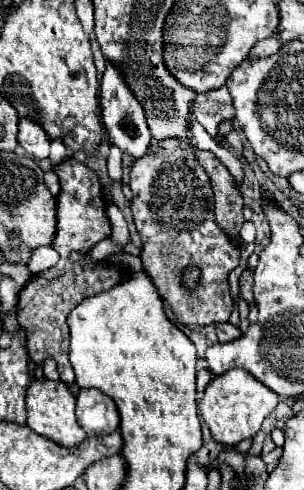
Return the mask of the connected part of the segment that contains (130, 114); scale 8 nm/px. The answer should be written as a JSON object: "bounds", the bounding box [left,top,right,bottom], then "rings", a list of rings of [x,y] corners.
{"bounds":[100,62,152,160],"rings":[[[106,62],[106,72],[102,76],[102,86],[100,86],[100,108],[102,108],[102,122],[106,128],[106,134],[110,138],[112,146],[118,146],[122,154],[128,154],[132,160],[142,158],[148,152],[148,146],[152,142],[144,110],[138,104],[138,100],[132,96],[128,90],[122,74],[118,68],[114,68],[110,62]]]}

